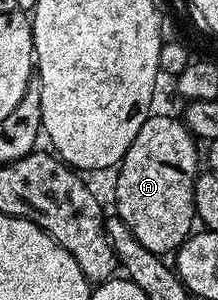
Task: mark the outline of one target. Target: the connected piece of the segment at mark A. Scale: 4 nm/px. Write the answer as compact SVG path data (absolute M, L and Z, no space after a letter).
M152 114L117 166L115 208L119 212L116 213L145 250L174 253L196 227L195 178L201 171L201 152L195 149L195 144L196 137L182 119Z

